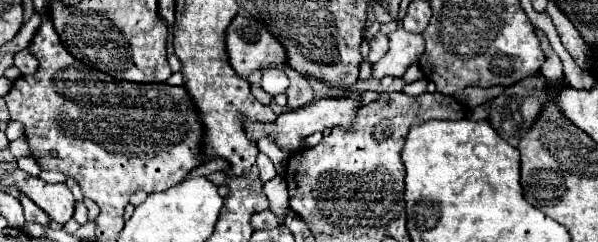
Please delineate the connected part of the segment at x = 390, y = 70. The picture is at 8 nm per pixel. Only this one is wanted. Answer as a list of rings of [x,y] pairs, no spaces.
[[[399,26],[389,34],[389,52],[373,64],[373,76],[403,76],[411,64],[417,64],[425,50],[425,40],[417,32],[409,32]]]

